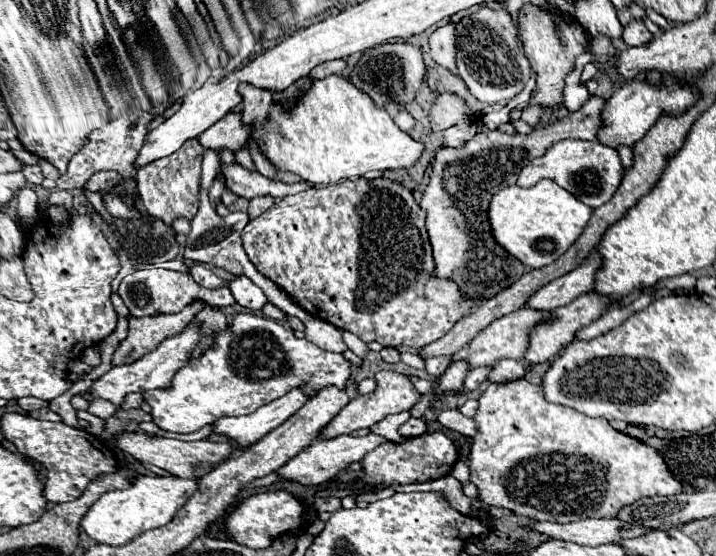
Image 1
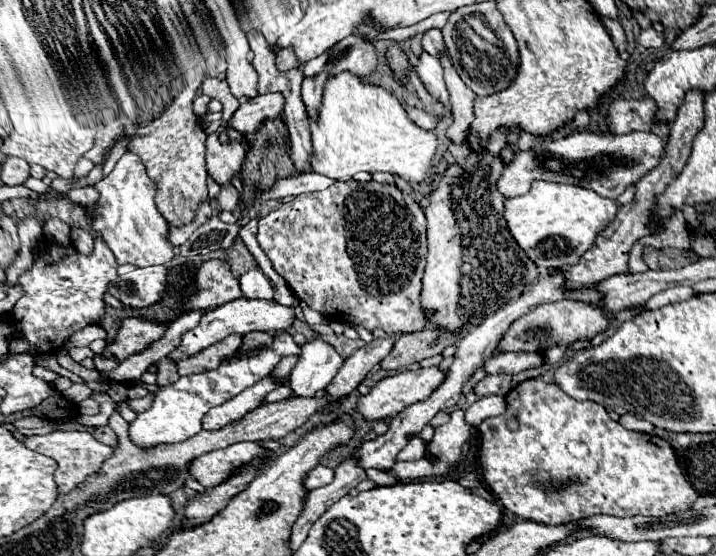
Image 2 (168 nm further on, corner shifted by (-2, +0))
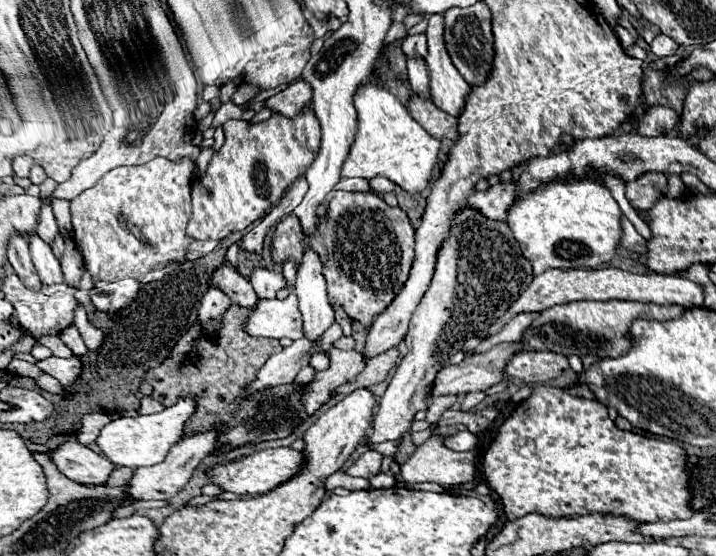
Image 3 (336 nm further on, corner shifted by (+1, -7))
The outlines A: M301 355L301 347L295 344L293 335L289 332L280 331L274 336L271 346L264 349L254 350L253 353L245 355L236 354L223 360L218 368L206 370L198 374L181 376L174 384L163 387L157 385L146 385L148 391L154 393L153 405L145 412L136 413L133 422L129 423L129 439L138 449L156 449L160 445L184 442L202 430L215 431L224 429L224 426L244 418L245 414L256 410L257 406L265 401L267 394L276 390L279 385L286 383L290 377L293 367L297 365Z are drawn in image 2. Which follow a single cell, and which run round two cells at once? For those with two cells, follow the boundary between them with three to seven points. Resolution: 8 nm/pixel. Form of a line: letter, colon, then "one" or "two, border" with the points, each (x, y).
A: two, border (299, 355), (285, 355), (264, 377), (212, 406), (200, 420), (202, 428)

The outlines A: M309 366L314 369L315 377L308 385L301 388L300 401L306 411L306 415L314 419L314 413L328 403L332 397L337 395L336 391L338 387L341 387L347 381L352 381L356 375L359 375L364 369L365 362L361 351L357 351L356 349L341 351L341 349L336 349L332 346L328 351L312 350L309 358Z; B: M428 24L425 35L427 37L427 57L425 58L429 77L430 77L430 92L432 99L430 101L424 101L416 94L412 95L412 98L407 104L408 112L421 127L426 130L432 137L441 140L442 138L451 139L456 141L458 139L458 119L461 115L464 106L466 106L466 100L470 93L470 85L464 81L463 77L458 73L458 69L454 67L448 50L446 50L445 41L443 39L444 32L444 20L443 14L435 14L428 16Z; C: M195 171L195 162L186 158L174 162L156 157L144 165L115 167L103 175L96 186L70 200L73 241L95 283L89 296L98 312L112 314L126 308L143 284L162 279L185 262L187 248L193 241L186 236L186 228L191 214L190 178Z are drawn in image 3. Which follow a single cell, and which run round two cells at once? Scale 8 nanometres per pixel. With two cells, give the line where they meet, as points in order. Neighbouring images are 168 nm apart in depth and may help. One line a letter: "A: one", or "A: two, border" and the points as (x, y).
A: two, border (328, 351), (329, 366), (315, 373)
B: two, border (430, 100), (443, 110), (456, 118)
C: two, border (94, 282), (97, 280), (119, 280), (131, 276), (143, 283)

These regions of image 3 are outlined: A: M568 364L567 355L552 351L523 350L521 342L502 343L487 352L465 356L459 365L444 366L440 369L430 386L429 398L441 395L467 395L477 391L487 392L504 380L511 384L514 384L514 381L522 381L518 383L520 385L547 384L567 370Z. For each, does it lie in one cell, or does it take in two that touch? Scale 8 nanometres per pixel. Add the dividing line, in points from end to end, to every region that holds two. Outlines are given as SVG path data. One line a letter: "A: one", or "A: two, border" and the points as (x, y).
A: two, border (522, 350), (518, 350), (503, 366), (503, 373), (507, 379)

